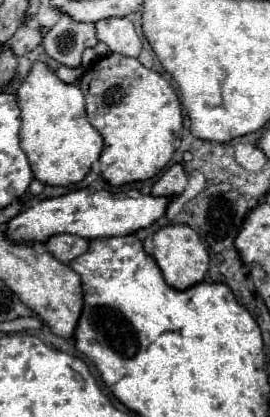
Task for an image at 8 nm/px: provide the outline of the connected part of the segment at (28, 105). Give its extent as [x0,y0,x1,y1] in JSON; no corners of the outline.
[17,63,103,187]

